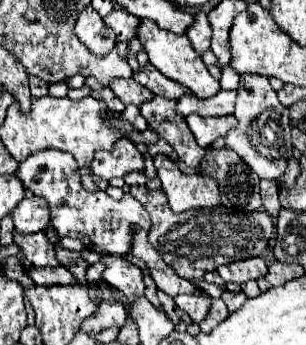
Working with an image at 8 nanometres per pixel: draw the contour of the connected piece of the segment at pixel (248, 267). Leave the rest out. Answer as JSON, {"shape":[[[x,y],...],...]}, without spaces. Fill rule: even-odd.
{"shape":[[[261,256],[237,260],[231,264],[223,264],[217,268],[221,278],[225,282],[235,282],[235,284],[245,284],[249,280],[257,280],[267,274],[267,262]]]}

